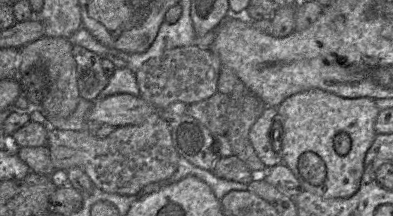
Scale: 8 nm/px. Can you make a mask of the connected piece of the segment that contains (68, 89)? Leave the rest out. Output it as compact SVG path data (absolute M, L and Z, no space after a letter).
M43 36L19 49L17 74L20 73L20 71L26 71L33 65L42 65L46 69L48 75L48 92L40 106L37 106L40 107L44 114L46 122L49 119L68 118L75 111L80 99L77 86L76 62L72 54L72 48L73 45L67 38Z

